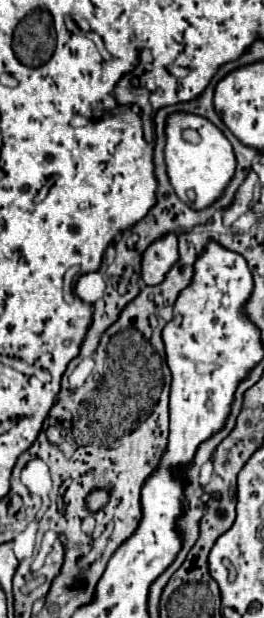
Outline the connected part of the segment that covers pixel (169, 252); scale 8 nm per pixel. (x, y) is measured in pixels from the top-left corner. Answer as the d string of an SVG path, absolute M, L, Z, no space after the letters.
M173 232L157 238L147 246L141 256L141 278L145 284L155 286L167 274L167 268L175 264L177 254L177 236Z

